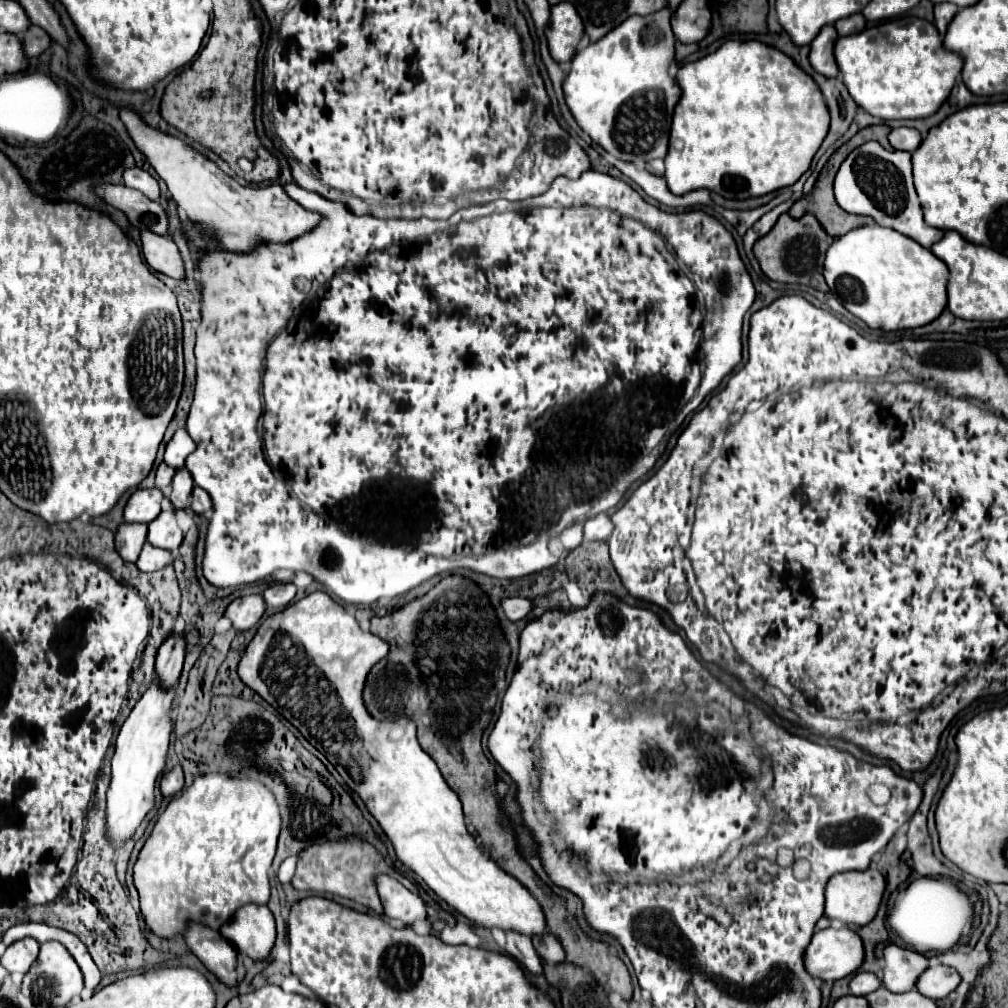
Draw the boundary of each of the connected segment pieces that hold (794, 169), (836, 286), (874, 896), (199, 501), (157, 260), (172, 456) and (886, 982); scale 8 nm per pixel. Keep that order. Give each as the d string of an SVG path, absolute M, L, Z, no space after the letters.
M729 40L725 42L717 52L697 60L697 62L689 62L685 66L679 68L677 72L677 82L683 90L683 96L675 108L673 114L673 124L671 124L671 140L669 140L669 152L665 156L665 180L671 188L673 194L685 194L691 190L699 190L699 188L707 188L711 192L717 192L725 198L737 198L737 200L745 200L745 198L755 198L755 196L763 196L769 194L773 190L785 188L795 184L811 166L811 160L815 156L815 152L819 150L823 138L829 132L829 108L823 100L823 94L819 90L819 86L815 84L815 80L803 72L787 54L783 54L781 50L767 46L759 40L747 40L747 42L739 42L739 40Z
M877 224L861 226L835 238L831 248L827 250L823 274L831 294L853 316L861 318L869 328L881 328L885 332L919 328L939 318L947 306L947 280L949 280L947 264L943 264L943 260L939 260L927 248L917 244L913 238Z
M869 866L867 870L861 872L853 870L835 874L825 890L825 916L839 924L857 924L857 926L869 924L879 910L883 892L885 892L885 876L875 866Z
M195 486L195 488L193 488L193 494L191 494L191 510L193 510L195 514L203 514L203 512L207 512L207 510L211 510L211 508L213 508L213 504L211 504L209 494L207 494L203 488Z
M145 230L141 234L141 242L143 242L143 256L153 270L167 274L175 280L185 278L185 266L183 266L179 248L171 238Z
M179 428L165 448L165 462L173 468L183 468L185 458L195 450L195 442L185 428Z
M891 944L885 948L885 968L881 978L883 986L891 992L913 990L927 966L929 960L923 954Z

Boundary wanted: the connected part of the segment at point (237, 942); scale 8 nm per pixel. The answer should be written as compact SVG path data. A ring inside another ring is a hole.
M247 904L223 924L221 934L251 960L265 960L275 944L275 918L267 906Z

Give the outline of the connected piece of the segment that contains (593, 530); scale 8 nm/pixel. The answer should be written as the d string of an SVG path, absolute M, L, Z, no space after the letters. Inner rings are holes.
M605 512L585 522L585 540L607 540L611 532L613 532L613 522Z

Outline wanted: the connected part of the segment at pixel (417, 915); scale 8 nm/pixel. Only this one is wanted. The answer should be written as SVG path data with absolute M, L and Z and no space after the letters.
M379 874L375 878L379 898L385 908L385 916L389 918L399 918L407 926L413 924L415 920L423 920L427 916L425 912L425 902L419 894L407 890L401 882L387 874Z

